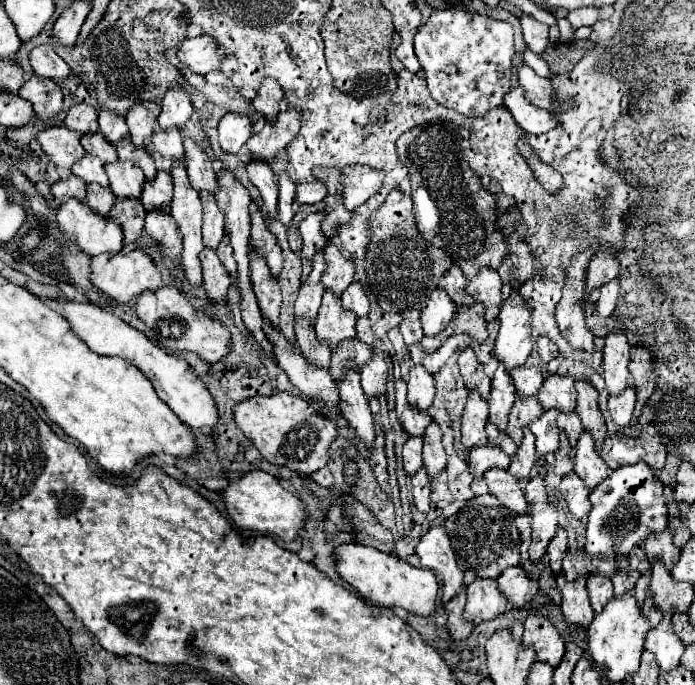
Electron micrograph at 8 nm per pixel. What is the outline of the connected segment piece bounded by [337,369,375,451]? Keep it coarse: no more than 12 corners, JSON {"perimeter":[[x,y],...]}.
{"perimeter":[[359,371],[337,383],[339,409],[371,451],[375,427]]}

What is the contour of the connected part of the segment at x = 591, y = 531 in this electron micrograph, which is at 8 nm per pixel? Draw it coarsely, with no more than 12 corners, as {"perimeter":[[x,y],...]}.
{"perimeter":[[645,463],[591,491],[587,555],[631,553],[667,529],[663,485]]}

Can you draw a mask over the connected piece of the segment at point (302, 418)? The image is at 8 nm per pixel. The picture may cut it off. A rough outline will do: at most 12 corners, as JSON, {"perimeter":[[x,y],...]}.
{"perimeter":[[251,397],[237,427],[275,465],[311,475],[337,425],[303,397]]}

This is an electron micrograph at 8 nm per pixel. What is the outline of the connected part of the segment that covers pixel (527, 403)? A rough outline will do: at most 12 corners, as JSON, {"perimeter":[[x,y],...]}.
{"perimeter":[[517,399],[507,435],[521,445],[523,429],[543,415],[535,399]]}

